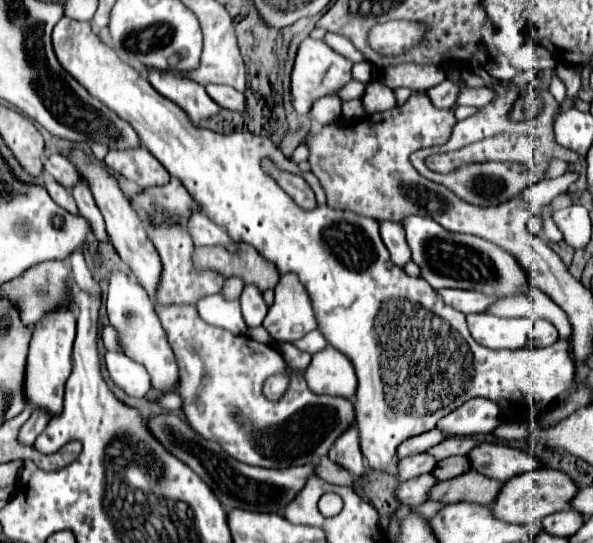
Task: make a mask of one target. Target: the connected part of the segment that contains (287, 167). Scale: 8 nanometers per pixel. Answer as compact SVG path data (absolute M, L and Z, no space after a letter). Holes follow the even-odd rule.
M62 17L58 21L58 25L54 27L52 31L52 45L54 45L54 53L56 53L56 59L60 61L60 65L92 95L96 97L98 101L106 103L118 117L122 117L124 121L128 121L134 131L138 133L138 137L142 139L142 143L148 147L148 151L170 171L172 177L180 179L180 183L186 187L186 191L202 205L204 213L210 217L210 221L214 221L216 225L220 225L234 241L244 241L244 243L252 243L256 247L256 251L260 251L260 255L264 255L268 261L272 261L280 273L288 273L288 271L294 271L298 273L298 279L300 283L304 285L304 289L308 291L308 297L312 299L312 307L314 307L314 315L316 315L316 321L318 321L318 331L326 337L328 345L336 347L340 353L344 353L354 371L356 371L356 377L358 377L358 391L356 391L356 399L354 399L354 413L356 413L356 425L358 425L358 431L360 431L360 449L362 449L362 455L368 459L370 467L372 469L378 469L378 471L394 471L396 469L396 463L398 463L398 457L396 457L396 447L400 441L408 439L408 437L414 437L418 433L426 433L430 429L436 427L438 419L446 417L450 411L458 409L464 401L470 401L474 397L484 397L484 399L490 399L494 401L500 411L502 411L502 419L504 421L532 421L532 419L540 419L542 413L546 413L552 405L554 405L554 399L562 397L566 391L572 389L572 383L574 383L574 365L572 365L572 359L568 355L568 343L564 339L560 339L558 343L550 345L550 347L528 347L524 346L522 349L516 349L516 351L492 351L492 349L486 349L482 345L478 345L472 335L468 333L468 327L466 327L466 317L460 313L460 311L454 311L452 307L448 307L446 303L442 303L442 299L438 297L438 293L422 279L422 277L408 277L400 267L396 267L392 261L390 261L390 255L380 239L380 233L378 233L378 221L376 219L368 219L368 217L360 217L352 211L336 211L336 209L330 209L326 205L326 197L324 197L324 191L320 187L320 181L312 175L312 173L302 173L298 169L298 165L294 165L288 157L282 155L282 151L272 143L268 141L266 137L258 137L258 135L252 135L248 131L242 131L242 133L230 133L230 135L224 135L224 133L214 133L206 127L198 127L194 125L188 115L176 107L176 103L172 103L170 99L164 99L158 91L154 91L146 79L144 73L136 71L134 67L130 67L128 63L124 63L104 41L100 41L100 37L92 31L90 23L80 23L80 21L72 21L72 19L66 19ZM268 157L276 169L282 169L282 171L288 171L288 173L294 173L294 175L300 175L304 177L304 181L312 187L312 191L316 193L316 207L312 211L304 211L302 207L298 207L294 203L294 199L272 179L266 175L266 171L262 169L262 159Z

